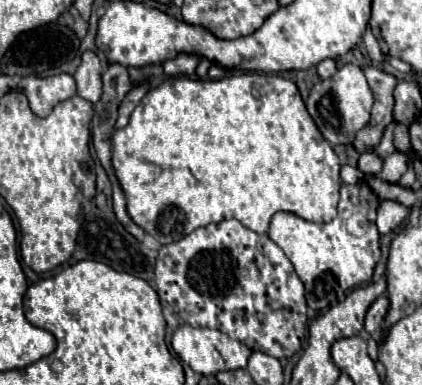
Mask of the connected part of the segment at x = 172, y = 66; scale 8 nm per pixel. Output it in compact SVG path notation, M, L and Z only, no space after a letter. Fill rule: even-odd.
M180 54L174 60L166 60L164 62L164 72L166 76L180 76L180 74L194 74L194 68L198 64L198 56L190 56L190 54Z

